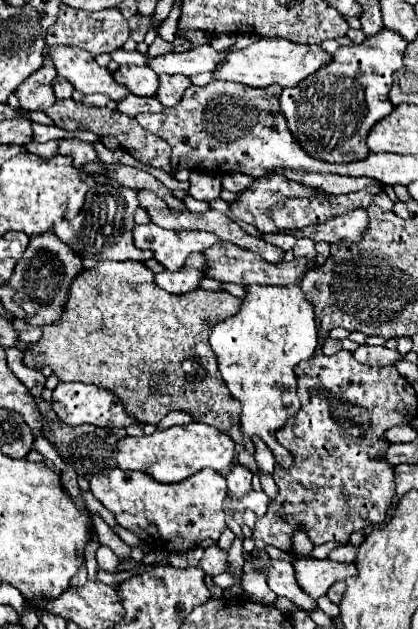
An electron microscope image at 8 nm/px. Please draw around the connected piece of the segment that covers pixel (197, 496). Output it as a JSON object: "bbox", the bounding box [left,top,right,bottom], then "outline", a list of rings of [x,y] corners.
{"bbox":[90,468,226,552],"outline":[[[114,468],[106,474],[92,476],[90,490],[116,516],[122,528],[130,530],[156,550],[190,552],[204,540],[218,540],[226,528],[226,478],[212,468],[204,468],[204,472],[176,484],[162,484],[140,470]]]}

